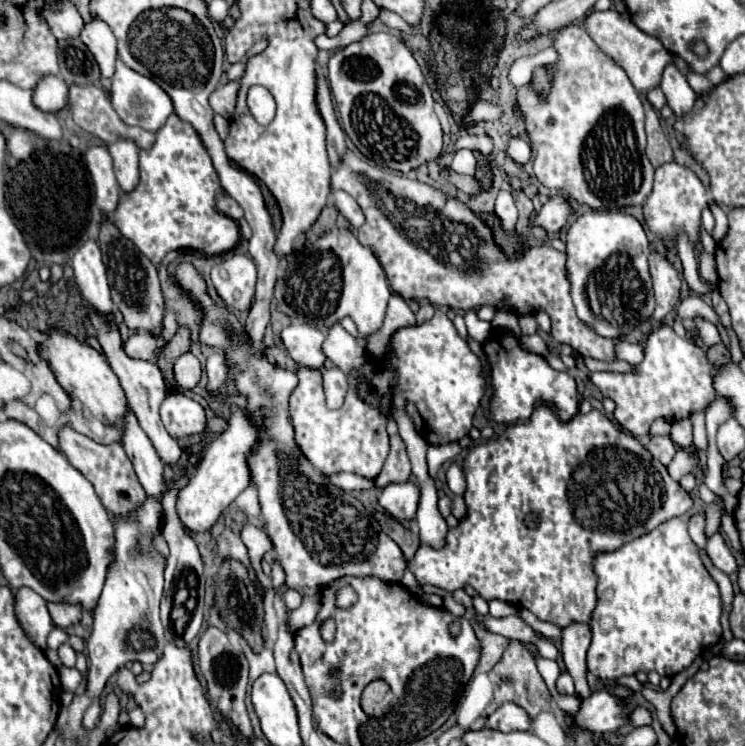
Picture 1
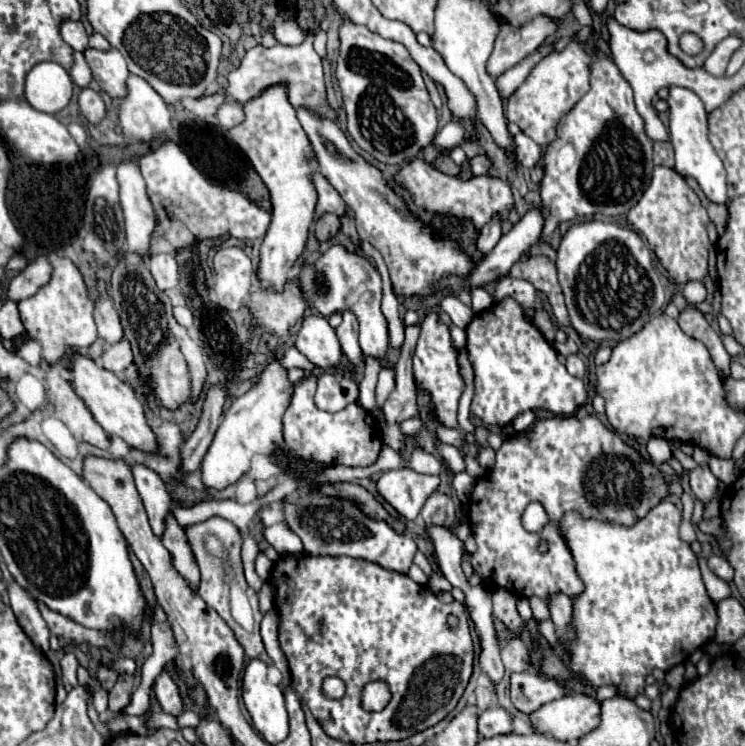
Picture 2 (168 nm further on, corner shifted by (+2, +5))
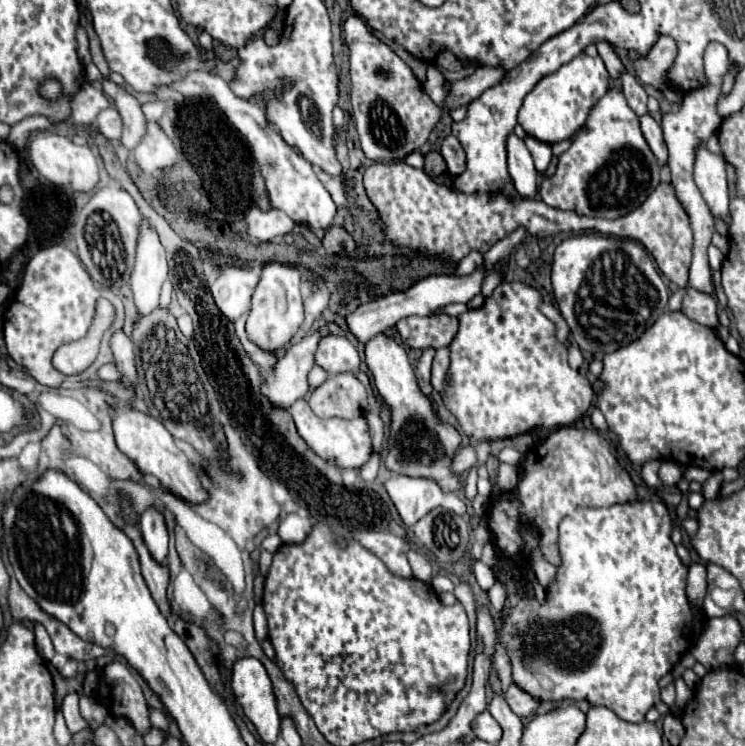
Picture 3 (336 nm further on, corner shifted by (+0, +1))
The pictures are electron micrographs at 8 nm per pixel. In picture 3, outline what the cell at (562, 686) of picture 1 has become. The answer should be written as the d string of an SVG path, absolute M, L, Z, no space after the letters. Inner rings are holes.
M512 683L512 685L508 687L508 691L504 693L504 697L506 697L510 709L512 709L518 717L530 717L530 715L538 709L538 705L540 705L538 699L534 699L530 693L522 691L516 683Z

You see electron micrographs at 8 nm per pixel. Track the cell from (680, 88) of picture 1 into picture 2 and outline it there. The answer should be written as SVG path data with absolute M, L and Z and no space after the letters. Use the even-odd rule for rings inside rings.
M670 87L670 143L674 147L676 165L674 169L682 177L692 177L698 181L700 189L712 203L726 203L726 169L722 165L722 159L714 151L712 143L708 141L708 117L704 111L704 103L700 103L700 97L694 91L688 91L684 87Z

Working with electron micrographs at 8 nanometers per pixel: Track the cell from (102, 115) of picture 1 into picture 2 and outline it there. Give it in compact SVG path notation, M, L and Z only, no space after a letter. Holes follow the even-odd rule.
M82 89L78 97L78 105L80 105L80 113L88 119L88 123L100 123L106 117L106 105L102 97L92 89Z

